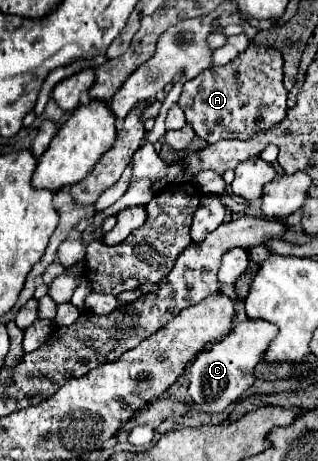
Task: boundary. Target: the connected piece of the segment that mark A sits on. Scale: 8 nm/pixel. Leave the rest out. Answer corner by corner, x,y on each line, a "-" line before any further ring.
251,43
227,65
205,69
187,81
179,107
183,107
195,135
207,143
217,143
219,139
247,139
271,129
287,115
281,53
275,47

